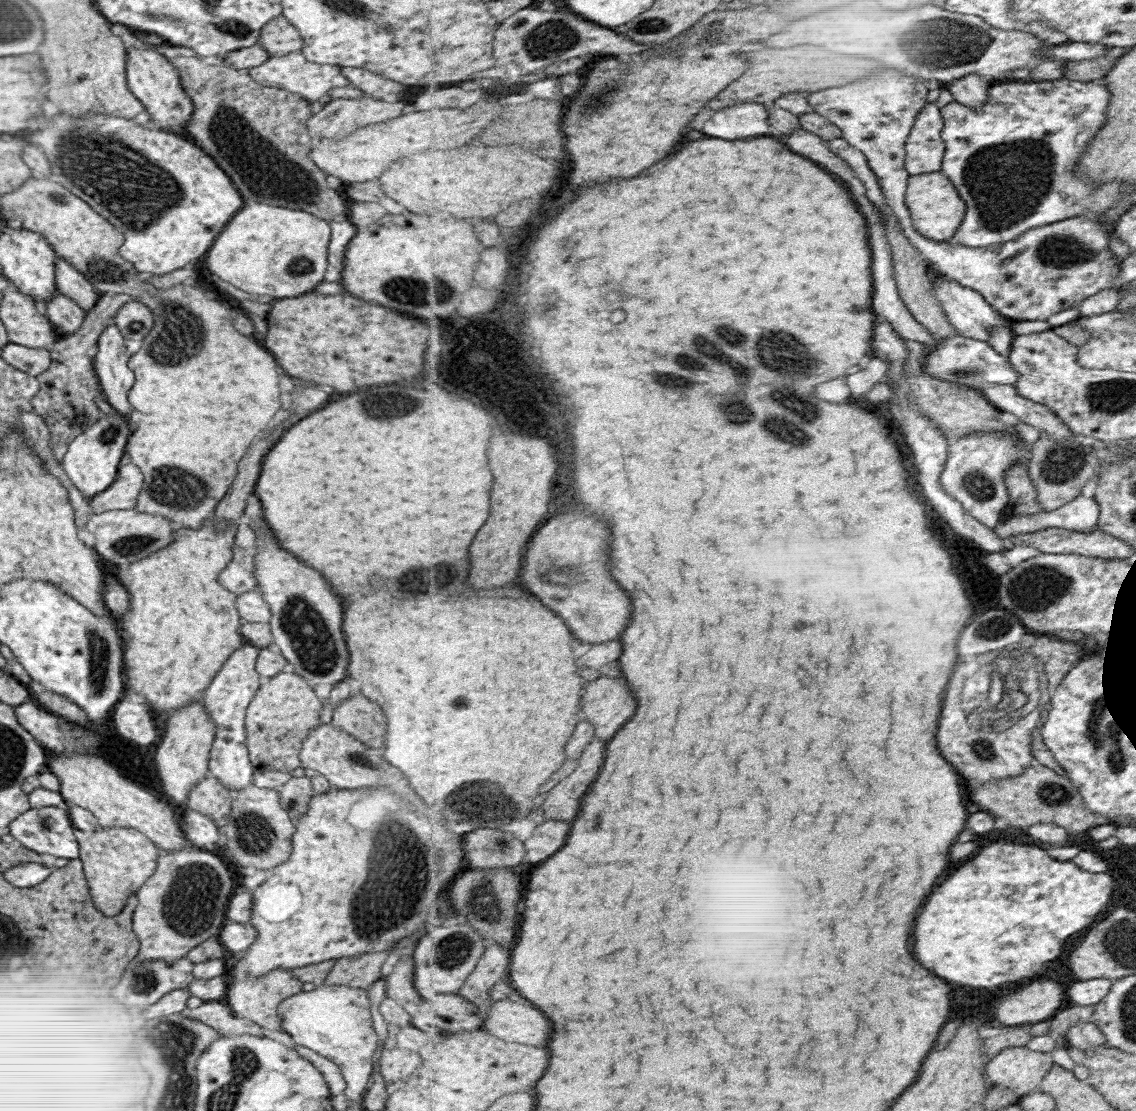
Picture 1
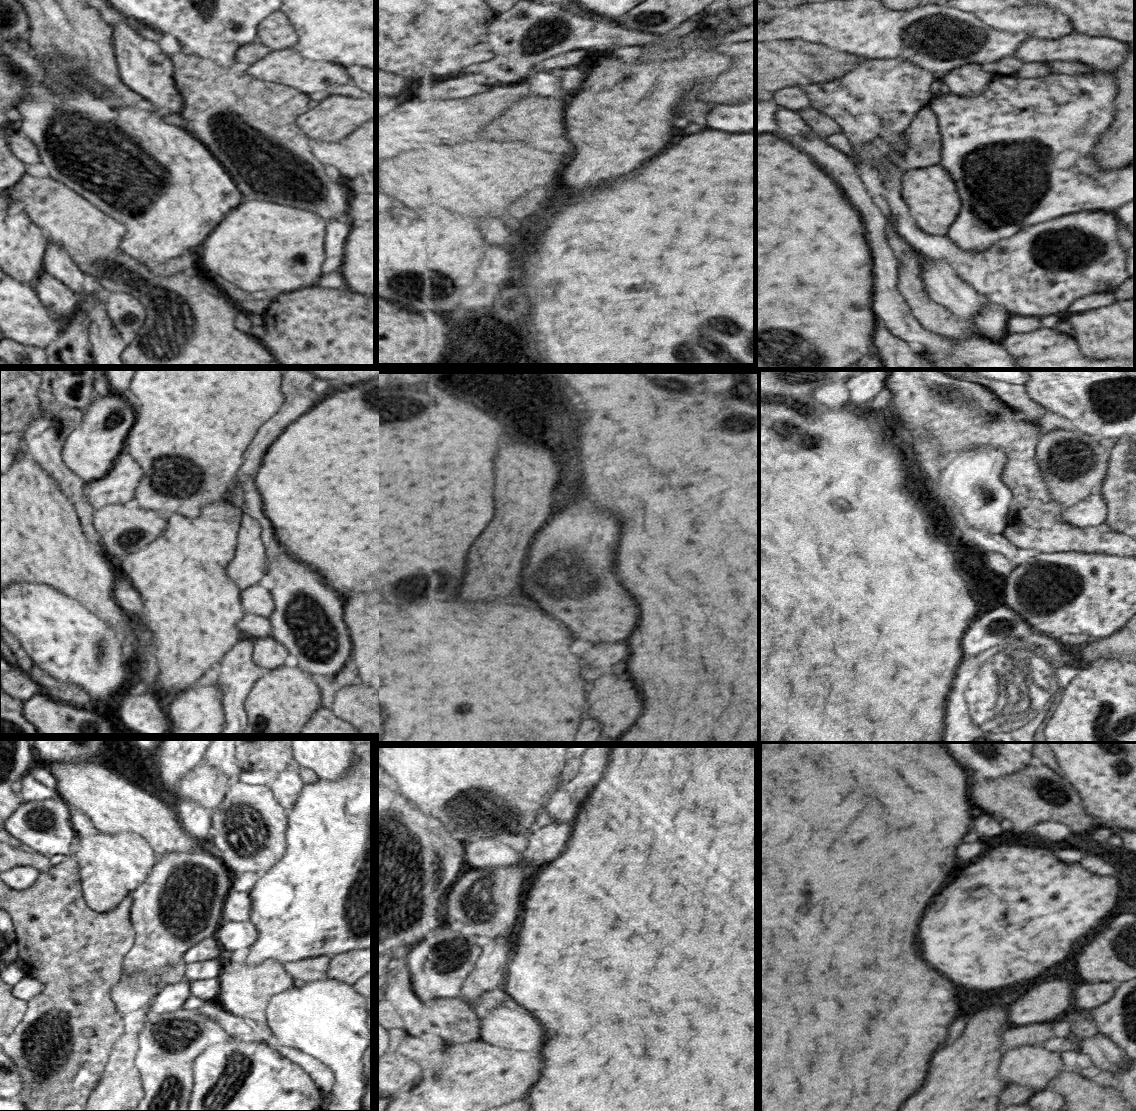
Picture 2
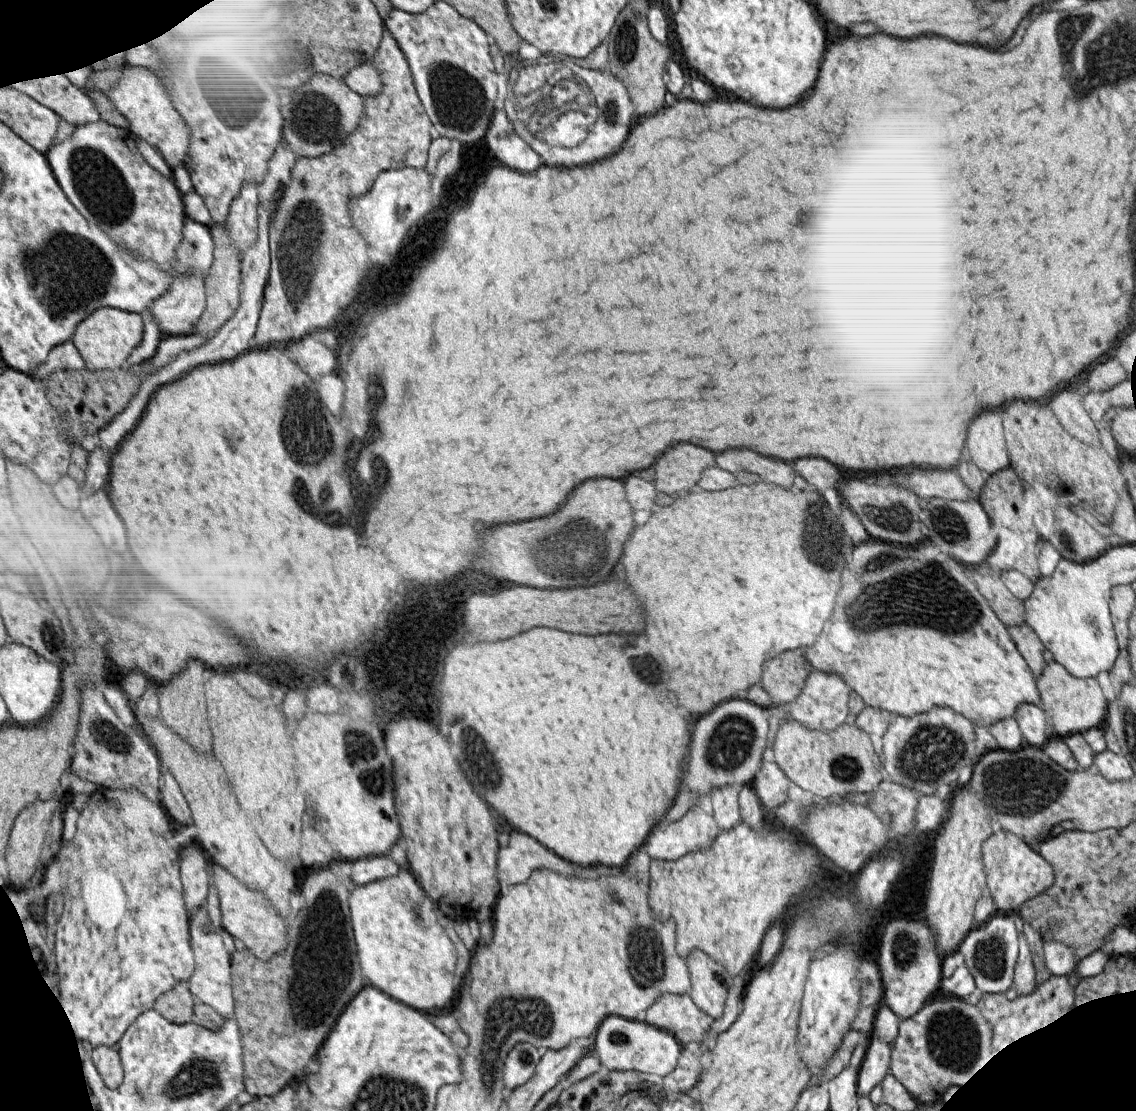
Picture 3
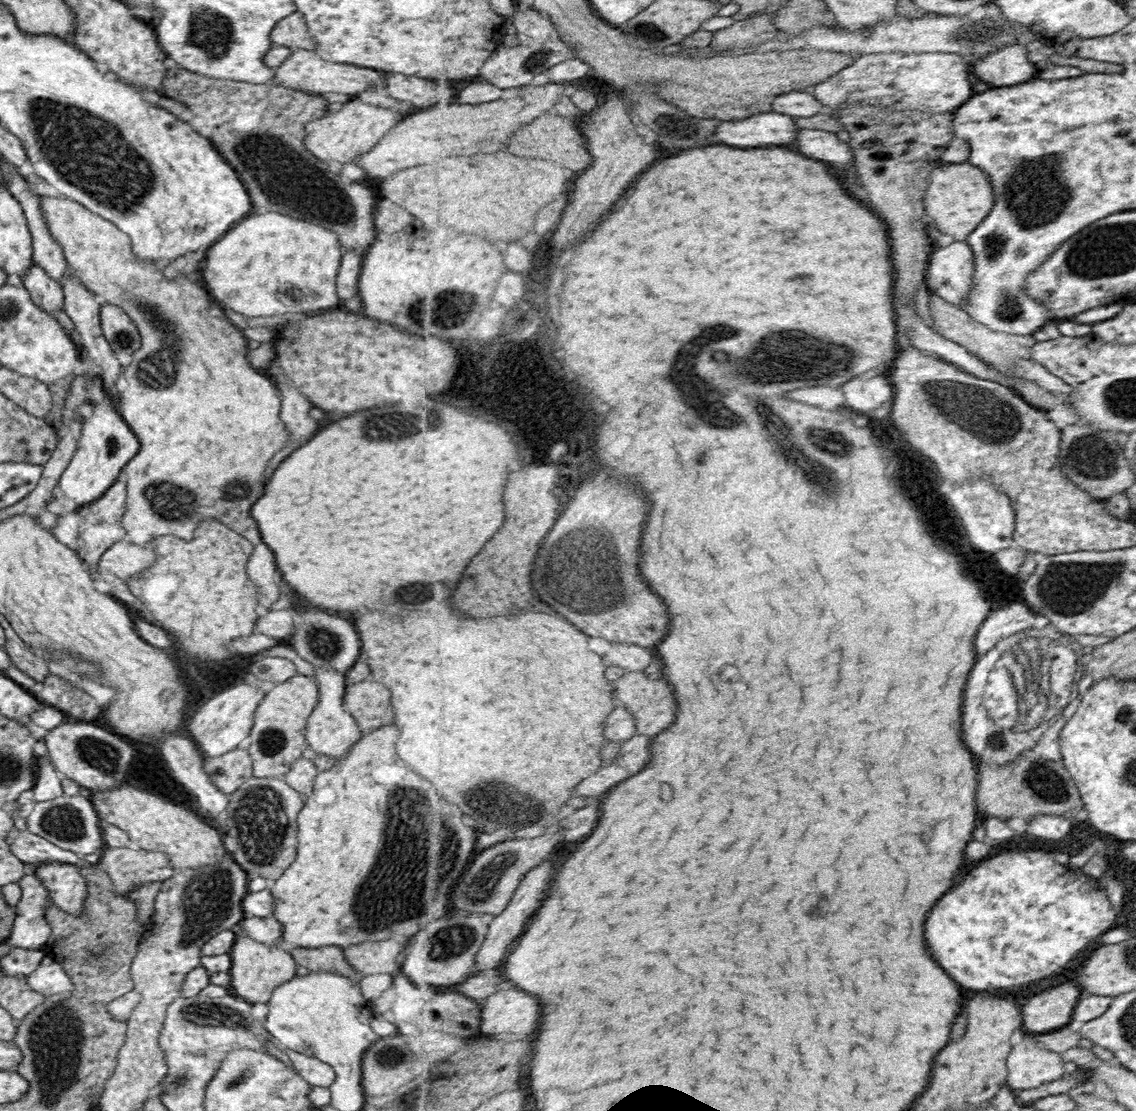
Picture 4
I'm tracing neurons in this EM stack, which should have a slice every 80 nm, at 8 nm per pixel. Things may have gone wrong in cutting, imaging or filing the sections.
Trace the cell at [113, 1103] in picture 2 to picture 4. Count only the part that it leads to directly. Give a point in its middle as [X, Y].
[196, 903]

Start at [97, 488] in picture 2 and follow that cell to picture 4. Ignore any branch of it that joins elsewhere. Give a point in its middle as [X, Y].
[100, 523]

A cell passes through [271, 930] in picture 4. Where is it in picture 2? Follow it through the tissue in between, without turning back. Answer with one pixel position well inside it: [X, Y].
[230, 936]

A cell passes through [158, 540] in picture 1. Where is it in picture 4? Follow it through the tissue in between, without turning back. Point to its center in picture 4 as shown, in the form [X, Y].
[124, 559]

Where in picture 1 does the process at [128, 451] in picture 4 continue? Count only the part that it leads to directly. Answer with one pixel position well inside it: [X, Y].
[91, 460]

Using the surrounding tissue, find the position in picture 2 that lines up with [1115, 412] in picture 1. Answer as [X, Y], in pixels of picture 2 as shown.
[1118, 413]

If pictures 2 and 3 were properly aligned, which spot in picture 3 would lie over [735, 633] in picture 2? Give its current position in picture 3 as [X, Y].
[584, 399]

